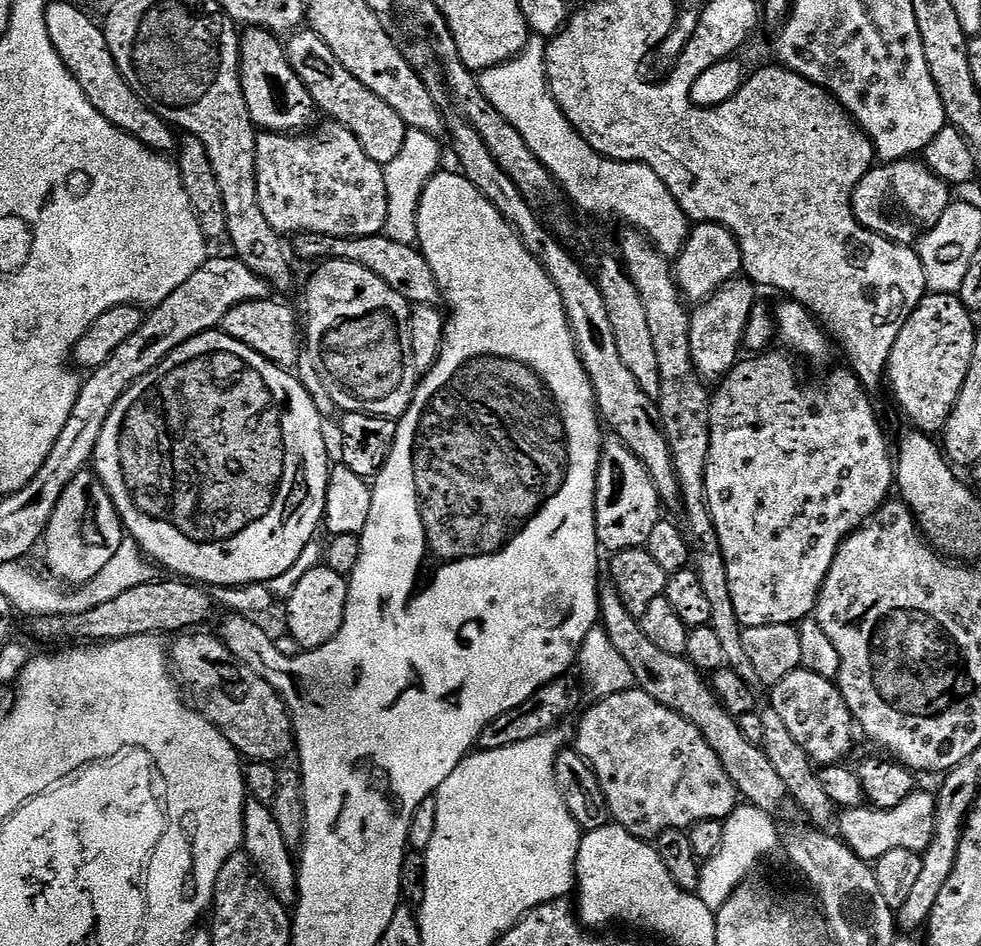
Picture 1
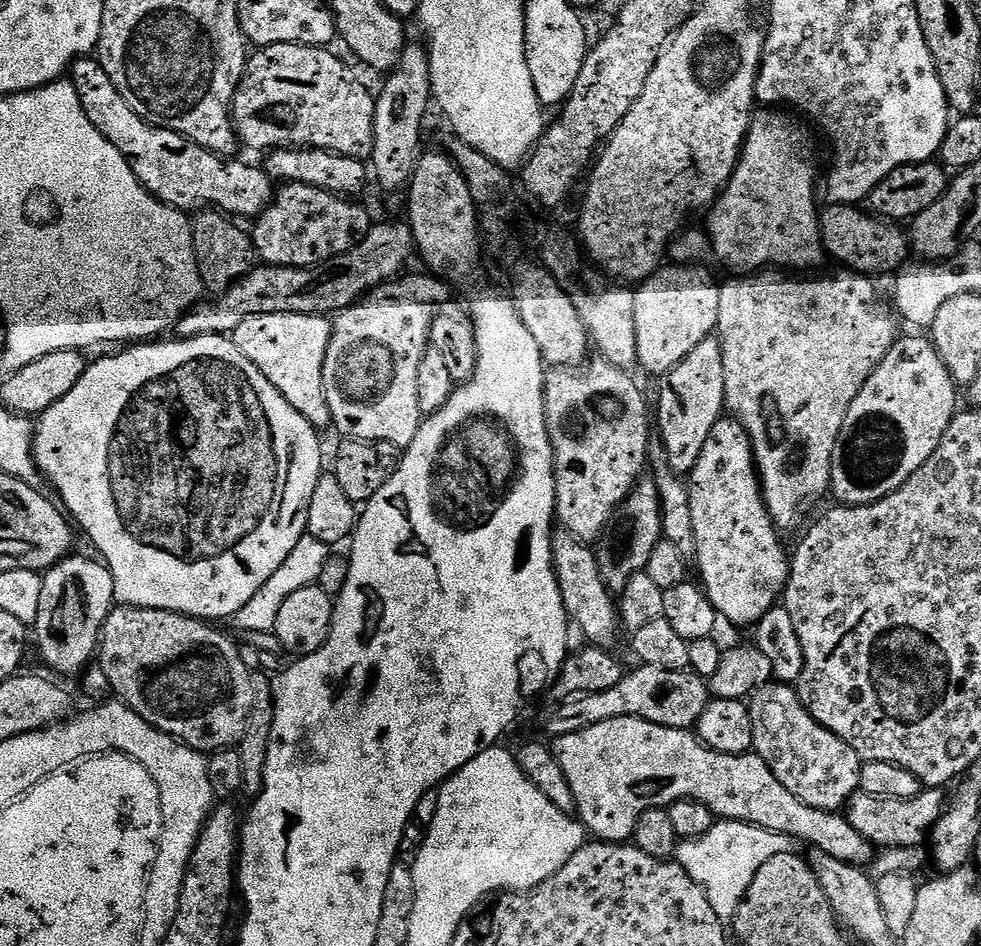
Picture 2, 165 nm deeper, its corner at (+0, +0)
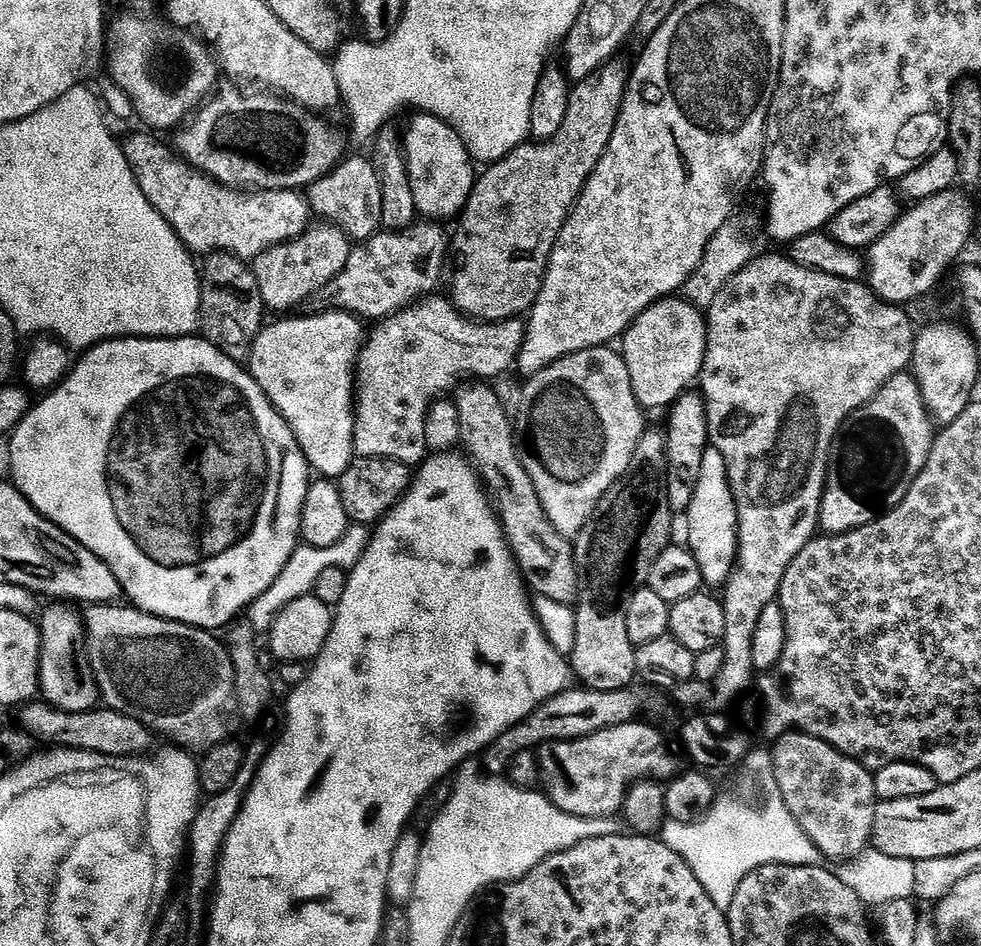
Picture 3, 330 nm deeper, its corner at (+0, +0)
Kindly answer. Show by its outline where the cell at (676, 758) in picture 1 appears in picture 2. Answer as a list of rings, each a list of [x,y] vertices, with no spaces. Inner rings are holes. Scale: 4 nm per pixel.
[[[624,716],[557,736],[551,741],[550,747],[558,758],[558,766],[562,766],[562,774],[566,774],[566,782],[570,782],[570,790],[574,790],[578,819],[591,835],[592,832],[596,835],[593,837],[597,841],[609,844],[631,841],[643,812],[651,808],[668,808],[679,800],[697,800],[720,820],[756,824],[759,828],[779,832],[781,836],[790,836],[796,842],[806,840],[810,846],[844,863],[868,866],[874,859],[874,845],[858,830],[854,830],[844,814],[814,810],[806,802],[794,798],[794,794],[790,794],[790,790],[786,790],[786,786],[774,778],[770,766],[766,766],[760,756],[716,752],[708,748],[695,731],[671,729],[670,726],[655,725],[640,717]]]

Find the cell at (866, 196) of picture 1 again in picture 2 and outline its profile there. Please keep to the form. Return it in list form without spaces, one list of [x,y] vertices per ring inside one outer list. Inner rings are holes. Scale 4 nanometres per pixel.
[[[832,204],[820,212],[820,239],[829,257],[841,260],[845,269],[861,274],[872,272],[892,272],[905,263],[904,255],[909,255],[910,240],[903,227],[875,215],[863,216],[859,207],[851,204]]]

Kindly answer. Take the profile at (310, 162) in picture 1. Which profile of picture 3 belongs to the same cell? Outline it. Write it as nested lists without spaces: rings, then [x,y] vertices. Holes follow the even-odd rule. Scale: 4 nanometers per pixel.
[[[320,222],[309,227],[297,240],[287,240],[257,256],[251,265],[252,273],[258,278],[258,290],[262,294],[265,309],[272,308],[276,314],[288,314],[291,308],[311,298],[315,292],[323,293],[346,266],[354,247],[353,241],[341,228]]]

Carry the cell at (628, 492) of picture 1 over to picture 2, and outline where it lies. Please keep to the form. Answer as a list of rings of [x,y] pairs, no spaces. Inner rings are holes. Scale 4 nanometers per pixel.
[[[592,358],[589,359],[587,362],[579,365],[579,366],[556,366],[551,369],[545,375],[544,378],[544,417],[546,418],[546,422],[548,423],[548,436],[552,439],[552,462],[554,465],[554,471],[556,473],[556,520],[559,521],[561,524],[563,531],[570,533],[570,535],[575,536],[577,540],[581,542],[592,542],[599,537],[600,533],[604,531],[607,523],[609,520],[612,519],[612,514],[615,512],[616,507],[627,498],[629,492],[632,491],[632,488],[636,484],[636,481],[641,479],[642,473],[640,472],[644,468],[644,463],[648,460],[648,424],[650,428],[650,400],[647,400],[646,397],[644,397],[644,392],[642,389],[639,388],[638,385],[635,384],[634,381],[631,380],[629,373],[625,371],[623,368],[619,368],[618,366],[614,366],[610,362],[606,362],[605,360],[599,359],[599,358]]]

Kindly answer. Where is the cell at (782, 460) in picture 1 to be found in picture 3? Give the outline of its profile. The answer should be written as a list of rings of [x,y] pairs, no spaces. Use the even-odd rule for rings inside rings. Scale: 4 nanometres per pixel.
[[[709,447],[702,458],[702,474],[698,478],[698,490],[694,490],[694,498],[686,513],[688,519],[688,541],[686,547],[694,554],[698,566],[702,570],[704,584],[723,586],[736,566],[736,496],[728,485],[726,462],[717,448]]]

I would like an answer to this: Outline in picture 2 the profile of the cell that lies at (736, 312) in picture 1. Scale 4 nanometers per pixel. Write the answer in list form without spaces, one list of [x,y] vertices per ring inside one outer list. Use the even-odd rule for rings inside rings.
[[[719,339],[698,342],[678,366],[674,366],[659,381],[660,397],[654,400],[654,424],[660,427],[660,440],[664,443],[666,463],[677,474],[691,473],[692,467],[710,438],[710,430],[722,419],[726,378],[722,374],[722,346]]]

